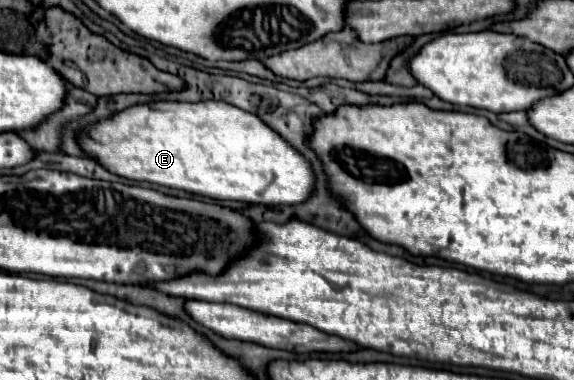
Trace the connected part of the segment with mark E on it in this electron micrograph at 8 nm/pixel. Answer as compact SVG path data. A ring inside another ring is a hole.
M154 101L134 105L82 135L82 147L108 171L210 199L300 205L314 193L312 163L280 133L228 103Z

